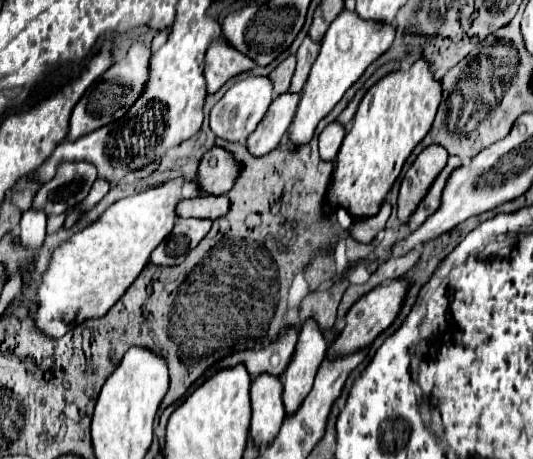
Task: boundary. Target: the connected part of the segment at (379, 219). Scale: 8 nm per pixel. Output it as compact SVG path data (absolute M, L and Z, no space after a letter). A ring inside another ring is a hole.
M385 200L375 216L355 218L349 226L349 236L357 242L371 242L377 236L377 232L385 228L385 222L387 222L389 214L391 214L391 204Z

